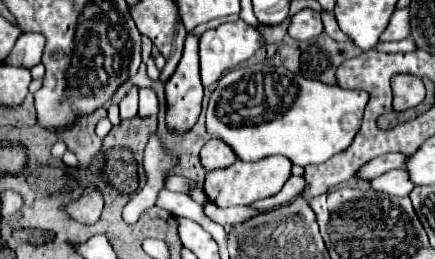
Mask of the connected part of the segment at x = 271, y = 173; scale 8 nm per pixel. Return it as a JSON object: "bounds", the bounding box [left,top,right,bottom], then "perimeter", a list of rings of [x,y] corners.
{"bounds":[204,155,292,207],"perimeter":[[[282,155],[264,157],[264,159],[254,161],[254,163],[236,161],[234,165],[226,167],[226,169],[208,171],[204,191],[206,191],[208,201],[212,201],[218,207],[252,205],[254,201],[260,201],[260,199],[276,195],[284,187],[284,183],[290,179],[290,175],[292,175],[292,161],[282,157]]]}

